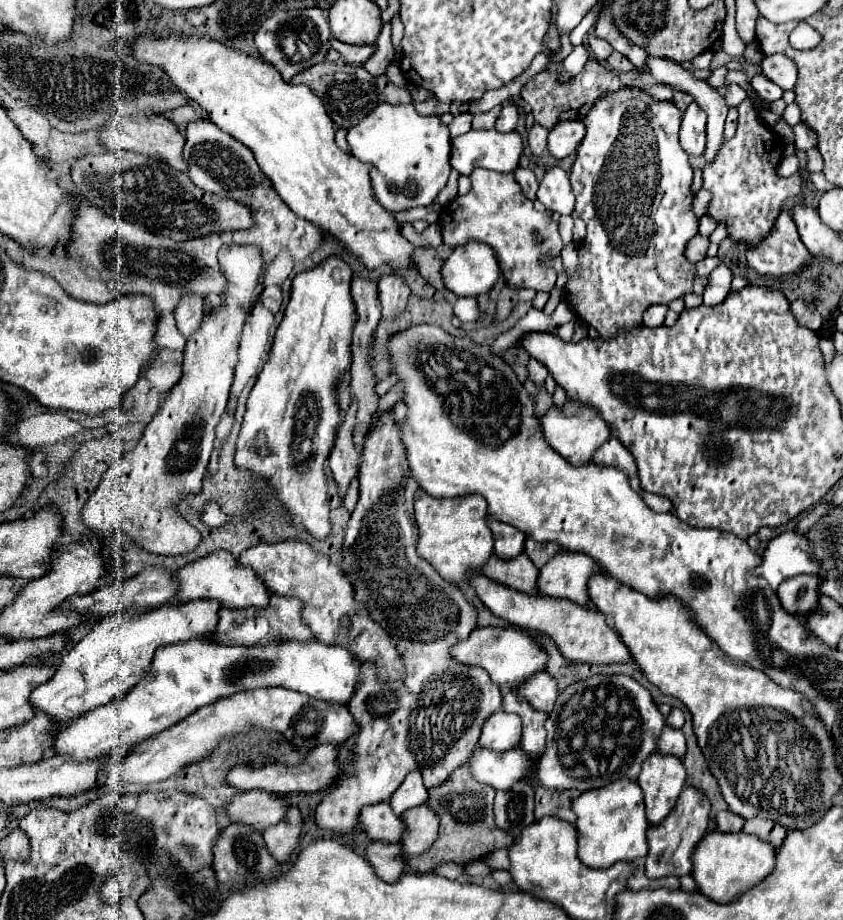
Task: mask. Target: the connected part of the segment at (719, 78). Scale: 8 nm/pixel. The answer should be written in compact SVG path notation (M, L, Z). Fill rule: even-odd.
M719 67L715 71L711 71L711 75L705 79L713 89L721 91L725 87L725 75L727 75L727 69L725 67Z

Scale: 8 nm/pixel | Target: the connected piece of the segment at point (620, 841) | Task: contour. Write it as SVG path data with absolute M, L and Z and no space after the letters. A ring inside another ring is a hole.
M627 777L617 779L605 787L583 791L573 801L577 815L577 853L579 859L593 869L611 867L617 861L635 861L647 855L647 817L643 805L643 791L637 781Z

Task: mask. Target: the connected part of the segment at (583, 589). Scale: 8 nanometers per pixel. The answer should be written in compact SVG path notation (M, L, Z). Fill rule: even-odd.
M561 549L539 571L537 589L543 595L563 597L579 605L589 603L587 583L599 571L599 565L585 553Z

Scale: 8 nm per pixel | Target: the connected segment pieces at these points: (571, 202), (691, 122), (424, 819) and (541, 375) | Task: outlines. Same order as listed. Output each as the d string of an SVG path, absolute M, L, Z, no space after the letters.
M551 167L537 191L537 199L551 211L569 215L575 207L575 195L571 191L569 175L561 167Z
M691 103L683 113L681 123L681 147L689 153L699 157L705 151L705 123L707 117L699 109L697 103Z
M419 805L415 809L407 809L407 813L401 815L405 823L403 839L401 839L401 855L411 857L411 855L421 855L425 853L439 831L439 817L427 809L427 805Z
M529 359L527 369L529 369L529 379L535 381L537 385L541 385L541 383L545 381L545 377L549 375L549 371L547 371L547 369L537 361L537 359Z

